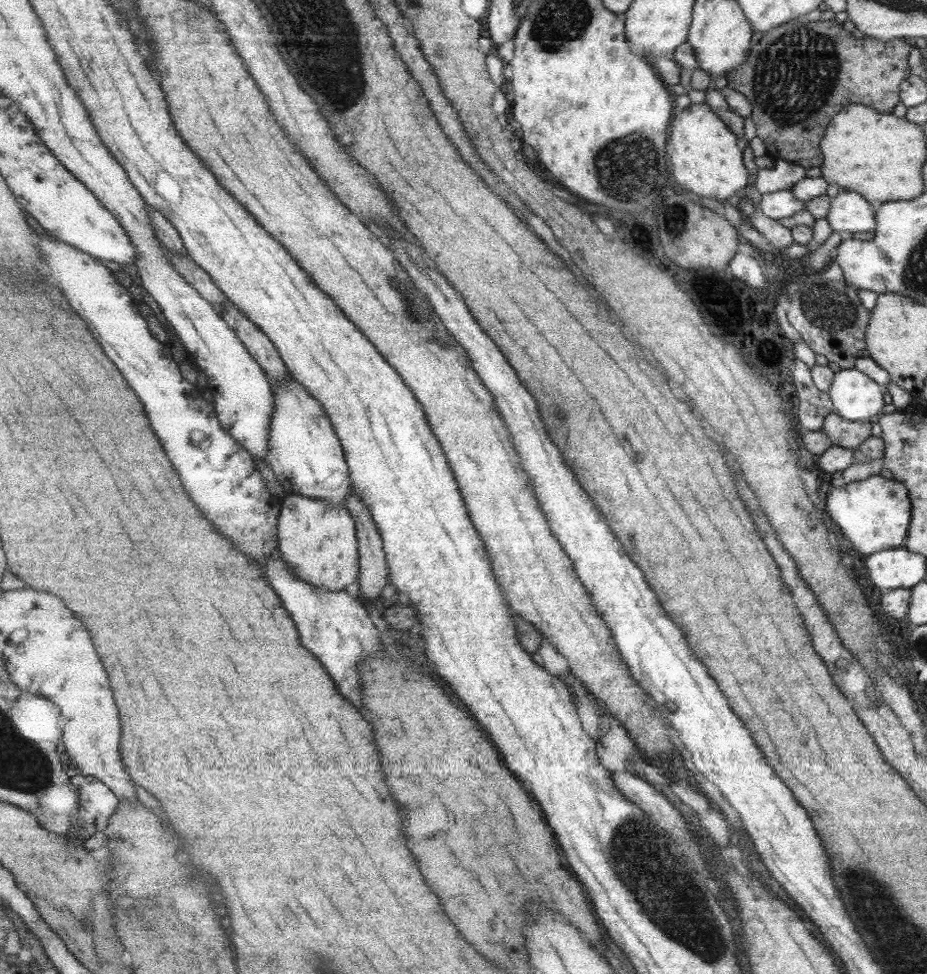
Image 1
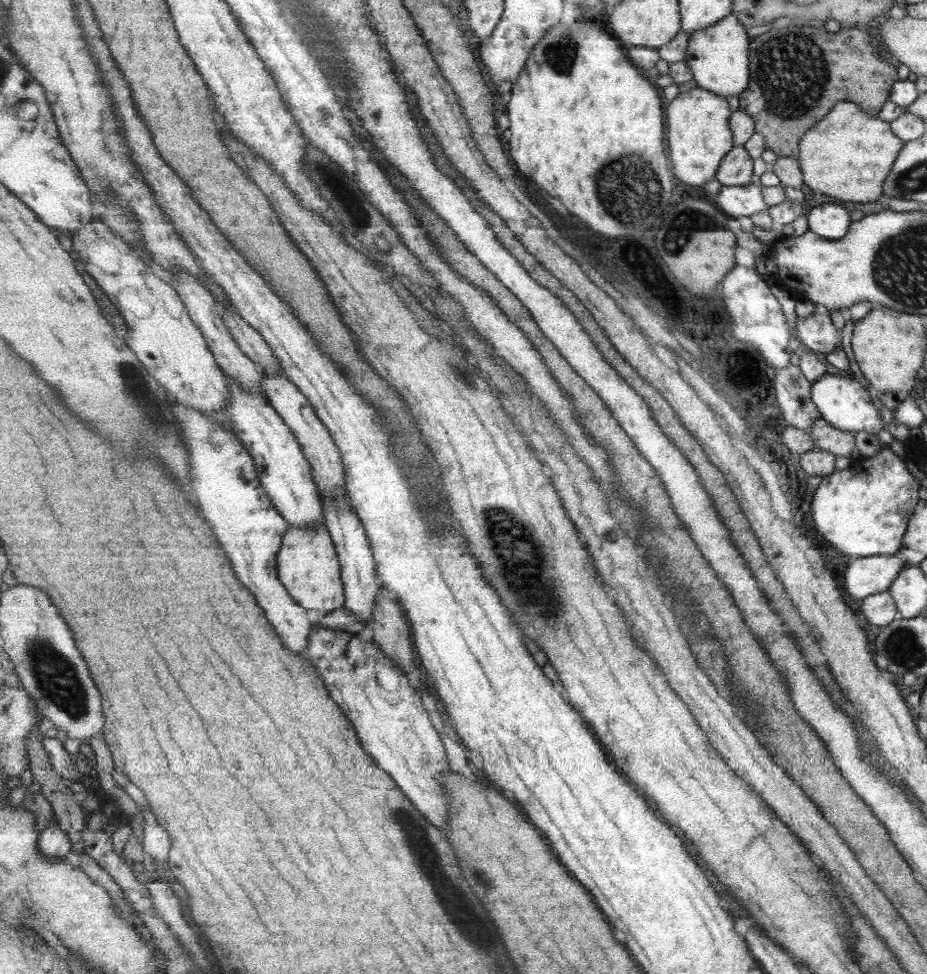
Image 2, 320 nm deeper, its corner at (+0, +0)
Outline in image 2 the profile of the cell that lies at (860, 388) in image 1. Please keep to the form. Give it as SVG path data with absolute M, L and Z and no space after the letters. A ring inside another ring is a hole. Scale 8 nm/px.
M821 375L810 386L810 399L819 411L820 418L828 421L833 428L841 429L845 432L865 431L869 434L877 434L881 430L882 421L875 406L869 402L867 392L849 378L837 378L835 375Z

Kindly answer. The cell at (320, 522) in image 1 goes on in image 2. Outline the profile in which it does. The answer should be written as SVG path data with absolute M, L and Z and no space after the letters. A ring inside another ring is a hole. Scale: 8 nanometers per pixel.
M325 524L318 528L291 526L278 554L278 574L291 597L308 610L332 613L345 607L345 584L336 544Z

